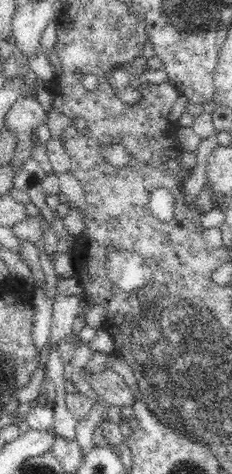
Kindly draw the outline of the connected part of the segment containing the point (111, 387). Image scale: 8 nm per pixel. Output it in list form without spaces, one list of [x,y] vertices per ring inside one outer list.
[[[108,367],[102,372],[84,374],[82,377],[95,391],[95,397],[105,400],[108,405],[118,405],[121,408],[132,406],[136,401],[134,392],[127,386],[122,376]]]

